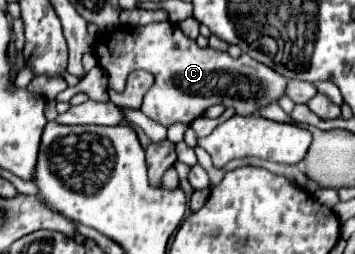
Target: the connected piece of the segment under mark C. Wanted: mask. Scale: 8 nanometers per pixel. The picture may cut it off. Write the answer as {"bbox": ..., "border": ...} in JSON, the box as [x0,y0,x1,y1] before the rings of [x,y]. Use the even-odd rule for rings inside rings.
{"bbox":[93,21,287,127],"border":[[[171,21],[119,27],[115,31],[103,33],[97,39],[93,53],[107,71],[107,87],[117,93],[125,89],[125,81],[131,71],[143,69],[155,77],[153,85],[145,93],[141,111],[165,127],[173,123],[191,125],[205,113],[207,107],[217,103],[233,107],[239,115],[253,115],[259,107],[275,103],[285,93],[287,83],[277,71],[251,59],[249,55],[233,59],[229,53],[221,53],[211,47],[197,47],[197,43]],[[99,43],[103,43],[101,51]]]}

